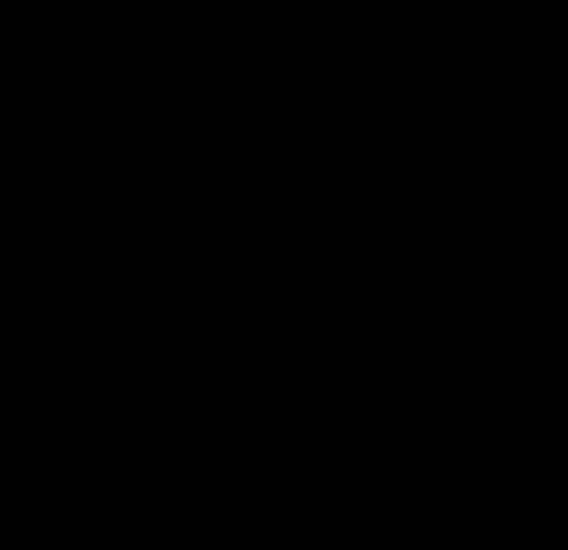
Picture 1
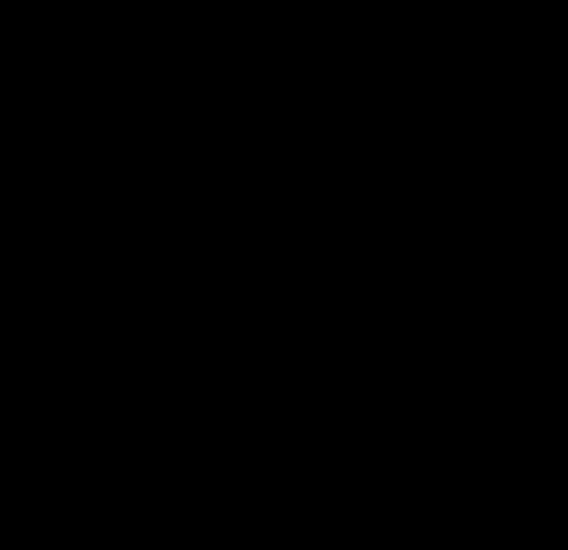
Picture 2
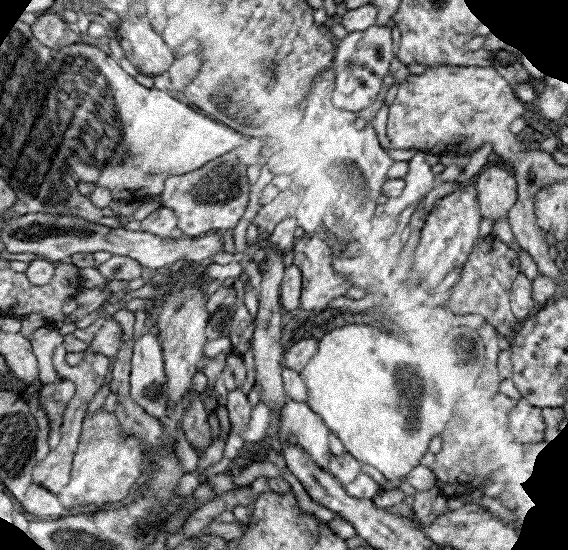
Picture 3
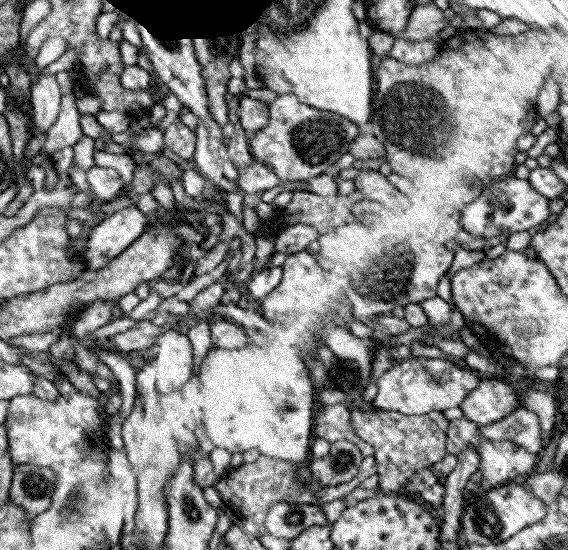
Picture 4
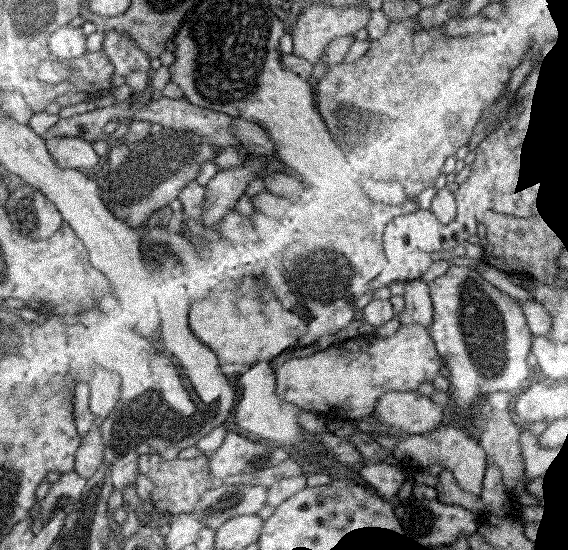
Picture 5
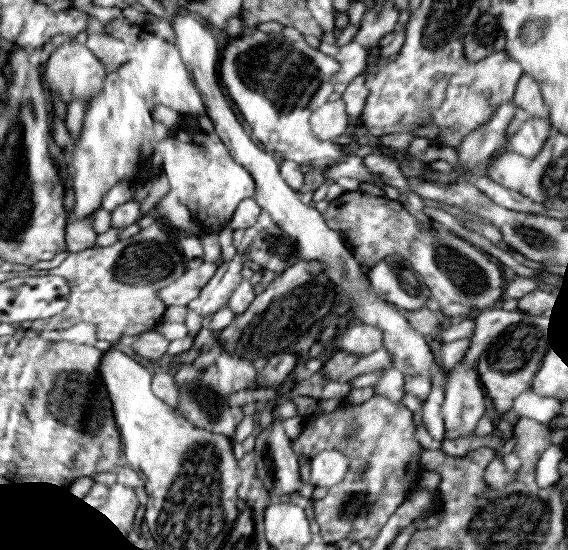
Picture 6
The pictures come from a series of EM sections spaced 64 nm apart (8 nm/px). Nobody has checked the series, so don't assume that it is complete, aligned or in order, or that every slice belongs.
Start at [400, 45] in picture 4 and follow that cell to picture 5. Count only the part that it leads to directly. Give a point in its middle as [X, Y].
[302, 68]

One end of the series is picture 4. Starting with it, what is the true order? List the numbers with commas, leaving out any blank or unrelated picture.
4, 3, 6, 5

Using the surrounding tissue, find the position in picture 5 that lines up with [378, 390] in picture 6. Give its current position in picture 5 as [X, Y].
[38, 110]

